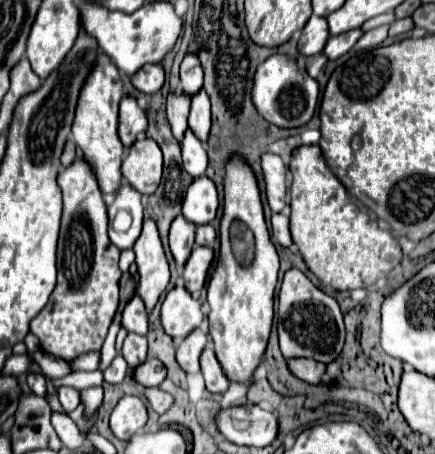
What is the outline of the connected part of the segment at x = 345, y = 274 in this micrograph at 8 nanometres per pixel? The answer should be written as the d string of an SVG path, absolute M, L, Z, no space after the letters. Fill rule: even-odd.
M318 144L296 148L292 154L292 160L290 160L290 172L294 176L292 188L290 188L290 208L292 208L290 232L292 232L292 240L298 246L308 270L316 278L320 278L334 290L344 292L344 290L368 288L378 278L388 276L388 272L396 264L400 264L402 250L400 250L398 240L392 236L390 230L382 230L368 214L362 214L358 210L358 206L350 200L346 188L342 186L342 182L326 166L326 160L324 160Z

